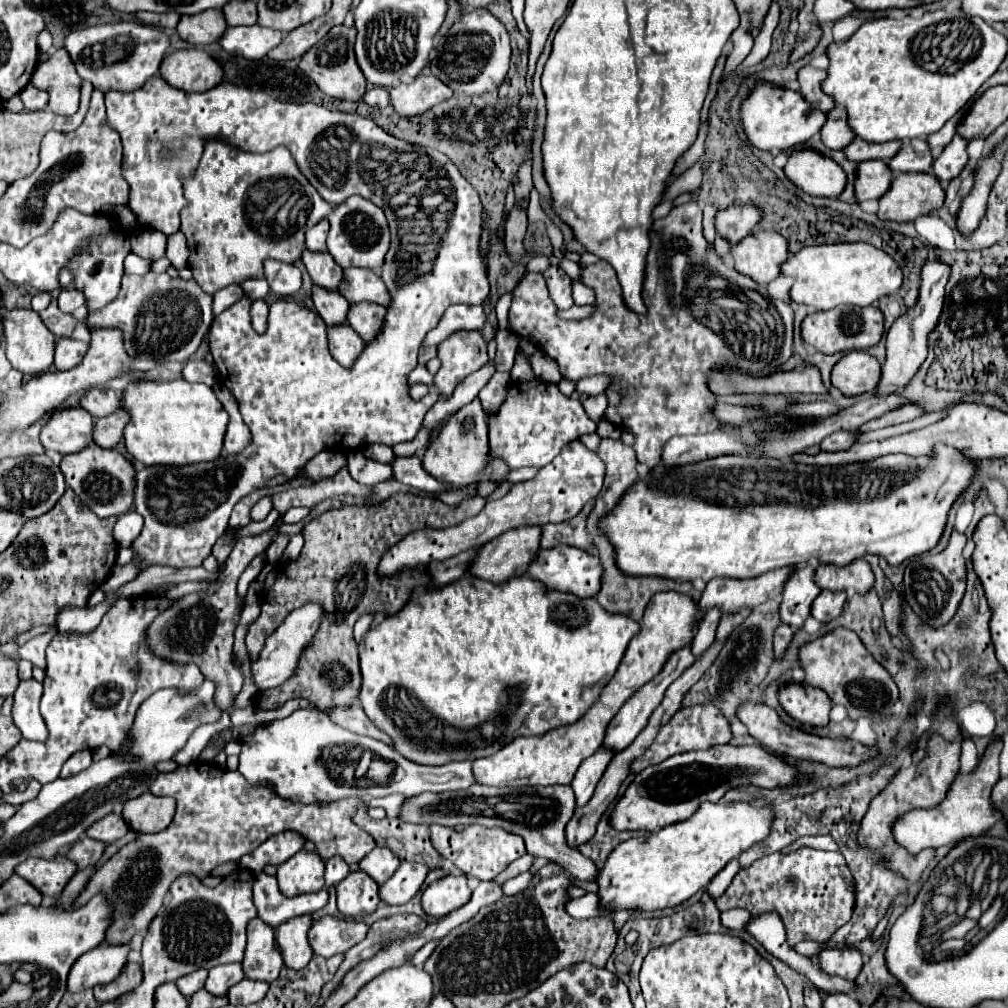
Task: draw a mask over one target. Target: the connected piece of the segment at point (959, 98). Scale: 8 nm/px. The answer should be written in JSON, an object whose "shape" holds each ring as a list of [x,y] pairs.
{"shape":[[[875,18],[863,22],[847,42],[829,44],[829,68],[821,90],[829,94],[835,104],[845,106],[847,124],[861,140],[913,140],[941,130],[979,86],[991,78],[1007,54],[1005,36],[995,32],[987,22],[977,20],[977,50],[969,54],[969,62],[953,74],[932,73],[921,66],[913,66],[913,58],[909,58],[909,38],[921,30],[923,18]]]}

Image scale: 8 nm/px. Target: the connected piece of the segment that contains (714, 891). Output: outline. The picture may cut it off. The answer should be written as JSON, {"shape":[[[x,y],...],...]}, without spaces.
{"shape":[[[735,858],[721,870],[707,887],[709,894],[715,898],[721,896],[731,883],[735,874],[740,870],[738,860]]]}

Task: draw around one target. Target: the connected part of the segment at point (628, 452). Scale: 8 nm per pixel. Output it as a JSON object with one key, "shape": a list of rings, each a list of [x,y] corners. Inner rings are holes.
{"shape":[[[601,438],[597,456],[605,462],[605,484],[601,494],[595,498],[595,508],[587,516],[587,532],[597,530],[597,522],[617,504],[617,498],[637,480],[637,458],[631,446],[625,446],[615,438]]]}

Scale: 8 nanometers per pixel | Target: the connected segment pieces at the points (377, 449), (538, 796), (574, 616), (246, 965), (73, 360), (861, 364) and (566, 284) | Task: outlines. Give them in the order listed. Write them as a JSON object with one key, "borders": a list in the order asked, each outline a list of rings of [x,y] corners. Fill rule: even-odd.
{"borders":[[[[373,444],[373,446],[367,446],[365,448],[365,456],[371,456],[375,458],[377,462],[383,462],[383,464],[391,464],[395,460],[395,454],[389,446],[385,444]]],[[[469,786],[465,790],[453,792],[423,792],[407,798],[403,802],[399,820],[411,824],[441,824],[441,826],[469,826],[481,824],[487,828],[501,826],[511,834],[517,834],[525,840],[527,852],[533,856],[543,856],[559,866],[565,872],[573,874],[577,880],[593,882],[593,874],[597,874],[597,866],[585,858],[579,850],[571,848],[565,842],[565,826],[575,812],[575,796],[571,786],[521,786],[521,788],[495,788],[495,786]]],[[[463,576],[449,586],[421,594],[417,602],[407,602],[397,614],[387,616],[379,626],[373,626],[365,634],[363,642],[359,644],[359,662],[361,662],[361,680],[363,680],[361,692],[359,692],[359,704],[363,706],[369,720],[393,740],[393,748],[415,764],[439,766],[439,764],[449,764],[449,762],[457,762],[457,760],[485,758],[485,756],[495,754],[503,746],[507,746],[513,740],[513,734],[515,734],[515,738],[517,736],[539,736],[557,726],[569,726],[569,724],[577,722],[589,710],[589,706],[599,698],[603,686],[613,678],[613,674],[627,650],[629,640],[639,632],[639,628],[641,626],[625,614],[611,614],[607,610],[601,610],[599,602],[595,598],[577,598],[573,594],[545,590],[545,584],[531,580],[529,576],[511,578],[511,582],[503,582],[503,584],[491,584],[485,580]]],[[[253,918],[247,926],[247,950],[243,958],[243,972],[245,978],[273,982],[283,968],[283,958],[279,950],[275,950],[273,942],[273,928]]],[[[57,338],[55,340],[55,368],[69,370],[69,366],[77,366],[81,362],[81,354],[85,354],[87,342],[73,338]]],[[[857,350],[857,352],[849,352],[845,354],[835,366],[833,366],[833,372],[831,372],[831,384],[843,392],[843,396],[859,396],[859,394],[865,394],[869,390],[873,390],[879,382],[879,374],[881,374],[881,364],[869,356],[867,352],[863,350]]],[[[551,266],[547,272],[543,272],[551,298],[557,304],[559,310],[567,310],[573,306],[573,296],[571,296],[571,284],[573,280],[565,274],[565,270],[561,270],[559,266]]]]}

